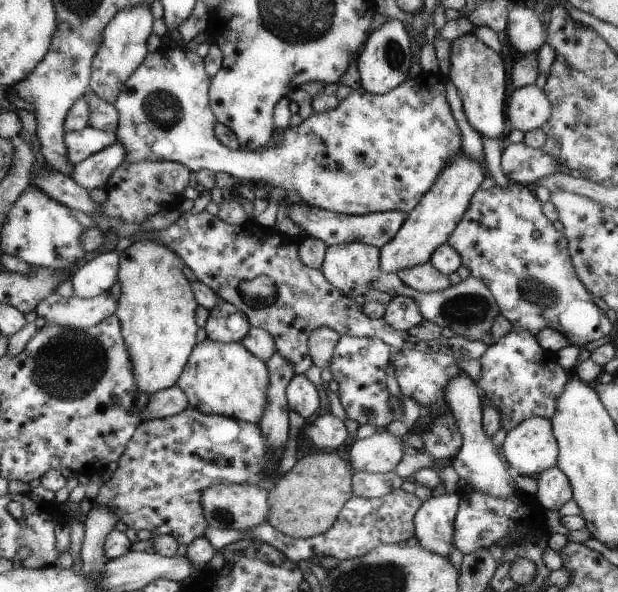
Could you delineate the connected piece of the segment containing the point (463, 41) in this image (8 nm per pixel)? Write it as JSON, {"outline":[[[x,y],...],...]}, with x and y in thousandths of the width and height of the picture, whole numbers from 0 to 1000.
{"outline":[[[762,56],[748,57],[728,71],[725,128],[739,147],[756,203],[777,228],[811,242],[809,228],[816,225],[819,208],[819,113],[812,96]]]}

